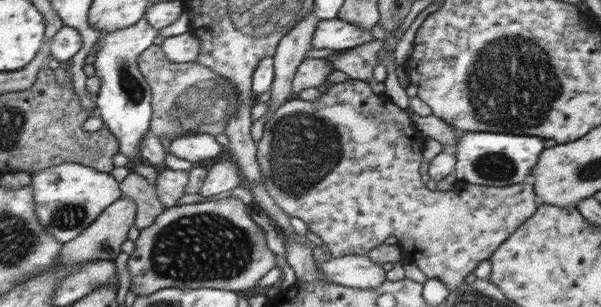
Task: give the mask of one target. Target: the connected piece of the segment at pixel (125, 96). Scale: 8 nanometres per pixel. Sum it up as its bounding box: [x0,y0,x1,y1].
[93,18,158,163]

